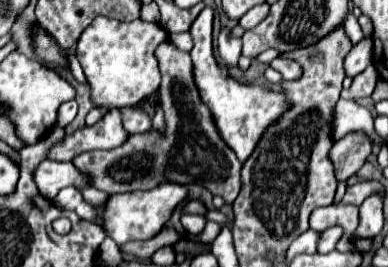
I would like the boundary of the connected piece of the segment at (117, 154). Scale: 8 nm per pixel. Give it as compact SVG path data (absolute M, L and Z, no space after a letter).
M162 42L156 48L160 62L162 84L158 88L160 104L164 110L166 130L160 132L150 128L148 134L134 134L126 144L112 150L94 150L76 156L72 162L82 170L92 174L94 188L108 194L150 190L164 182L176 184L200 184L214 196L222 196L226 204L232 204L240 192L240 160L230 146L224 146L216 124L212 122L212 112L204 106L200 92L196 90L192 60L188 52L178 50L172 42Z

